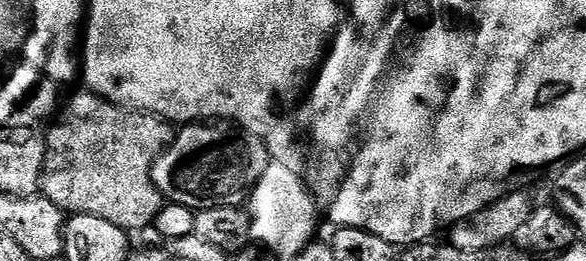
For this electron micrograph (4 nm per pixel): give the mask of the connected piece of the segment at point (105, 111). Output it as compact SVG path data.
M88 97L85 103L76 103L64 115L61 123L56 123L52 128L46 131L46 146L44 149L43 170L39 180L39 186L44 189L42 191L43 198L50 200L54 206L60 208L65 213L72 215L93 215L99 219L110 221L114 225L123 227L129 233L140 231L143 227L151 228L156 222L156 215L160 212L162 206L162 196L157 191L156 186L152 184L152 162L159 157L165 147L172 141L174 134L173 128L169 126L165 120L147 113L141 113L136 109L121 109L99 97Z

